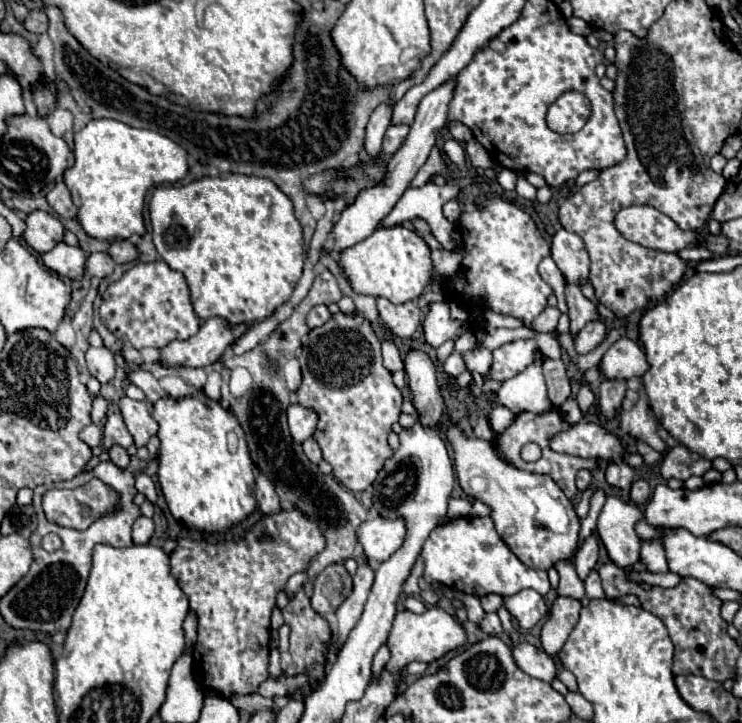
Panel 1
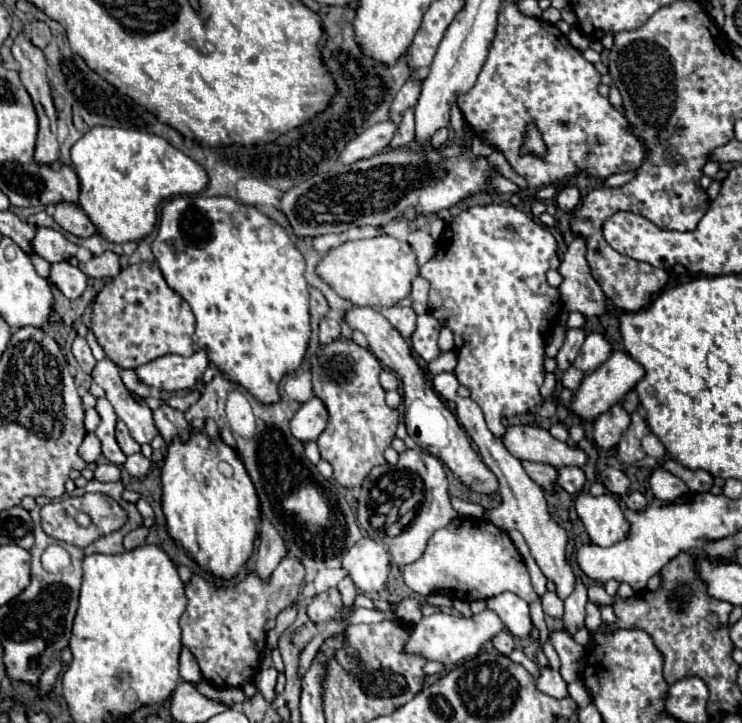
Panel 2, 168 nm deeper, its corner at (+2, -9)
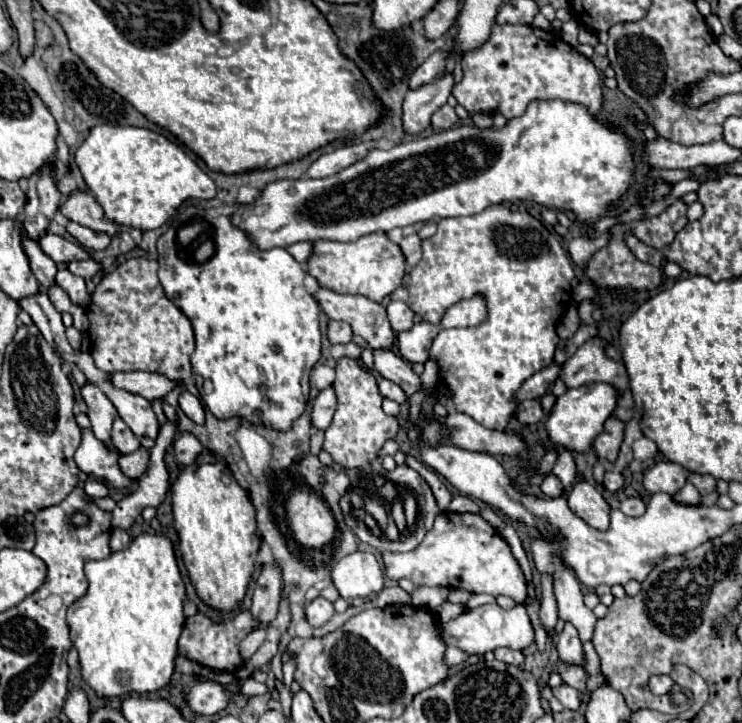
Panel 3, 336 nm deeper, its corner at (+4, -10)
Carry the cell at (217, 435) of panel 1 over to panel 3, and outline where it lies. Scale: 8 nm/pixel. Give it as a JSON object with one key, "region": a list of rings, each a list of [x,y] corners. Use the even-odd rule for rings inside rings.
{"region":[[[209,456],[209,460],[185,466],[177,482],[171,486],[171,494],[175,530],[181,540],[179,548],[199,598],[219,612],[239,608],[255,572],[255,556],[261,546],[255,508],[247,492],[237,486],[223,462]]]}

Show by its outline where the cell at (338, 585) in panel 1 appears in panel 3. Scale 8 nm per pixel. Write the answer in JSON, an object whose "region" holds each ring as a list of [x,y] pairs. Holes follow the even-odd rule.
{"region":[[[321,596],[305,606],[305,618],[313,628],[321,628],[323,624],[327,624],[333,614],[335,614],[333,604]]]}

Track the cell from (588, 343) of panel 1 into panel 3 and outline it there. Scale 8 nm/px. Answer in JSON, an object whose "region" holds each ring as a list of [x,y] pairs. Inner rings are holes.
{"region":[[[591,338],[581,344],[573,358],[569,358],[559,372],[559,378],[567,388],[577,388],[591,382],[607,382],[619,394],[629,386],[627,370],[621,362],[615,362],[605,356],[605,342],[601,338]]]}

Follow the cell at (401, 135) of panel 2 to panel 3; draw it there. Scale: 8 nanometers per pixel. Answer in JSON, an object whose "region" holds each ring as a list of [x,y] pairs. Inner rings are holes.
{"region":[[[447,70],[433,82],[407,92],[403,102],[403,128],[407,134],[419,134],[431,124],[431,116],[447,102],[453,84],[453,72]]]}

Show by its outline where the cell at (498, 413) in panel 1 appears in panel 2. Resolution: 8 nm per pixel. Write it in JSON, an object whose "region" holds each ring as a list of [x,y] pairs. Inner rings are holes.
{"region":[[[477,205],[471,207],[463,213],[459,213],[457,217],[453,217],[453,221],[445,227],[441,239],[437,241],[437,255],[433,259],[429,259],[423,267],[421,267],[421,275],[431,283],[431,291],[429,291],[429,309],[431,315],[437,317],[441,321],[441,325],[449,327],[455,335],[455,351],[459,355],[459,365],[455,369],[455,375],[459,379],[461,385],[465,385],[471,391],[471,399],[483,409],[487,427],[493,435],[503,437],[503,423],[501,417],[513,417],[519,413],[527,413],[533,407],[541,405],[541,395],[539,389],[543,385],[543,377],[545,377],[545,369],[543,369],[543,361],[545,361],[545,341],[551,333],[551,319],[559,315],[561,307],[561,299],[559,299],[559,291],[549,287],[545,281],[545,271],[547,269],[557,269],[559,267],[559,257],[557,257],[557,243],[553,239],[553,235],[541,227],[539,223],[535,223],[533,219],[529,219],[523,211],[515,209],[515,207],[505,207],[505,205]]]}

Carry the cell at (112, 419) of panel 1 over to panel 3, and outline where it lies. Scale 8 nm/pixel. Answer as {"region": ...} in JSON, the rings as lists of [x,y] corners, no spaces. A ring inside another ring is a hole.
{"region":[[[117,416],[111,428],[111,442],[113,446],[121,452],[121,454],[131,454],[135,450],[139,450],[139,438],[129,430],[129,426]]]}

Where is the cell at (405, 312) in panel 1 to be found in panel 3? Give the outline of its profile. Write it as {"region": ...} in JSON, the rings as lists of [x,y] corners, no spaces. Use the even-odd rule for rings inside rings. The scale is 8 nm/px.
{"region":[[[399,300],[389,302],[387,314],[389,314],[391,328],[395,332],[403,332],[403,330],[409,330],[413,326],[413,310],[405,302],[399,302]]]}

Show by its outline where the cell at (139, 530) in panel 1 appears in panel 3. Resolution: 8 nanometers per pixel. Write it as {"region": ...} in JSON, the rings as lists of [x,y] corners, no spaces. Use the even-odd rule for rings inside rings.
{"region":[[[115,528],[113,534],[111,534],[111,542],[109,542],[109,546],[111,546],[113,552],[117,552],[117,550],[125,550],[125,548],[129,546],[129,542],[131,542],[131,536],[129,536],[125,530]]]}

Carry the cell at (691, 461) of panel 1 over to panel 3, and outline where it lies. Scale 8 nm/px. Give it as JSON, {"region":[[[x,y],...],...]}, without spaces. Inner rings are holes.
{"region":[[[689,474],[689,480],[699,490],[701,496],[713,492],[715,490],[715,484],[717,484],[717,480],[713,476],[707,476],[707,474]]]}

